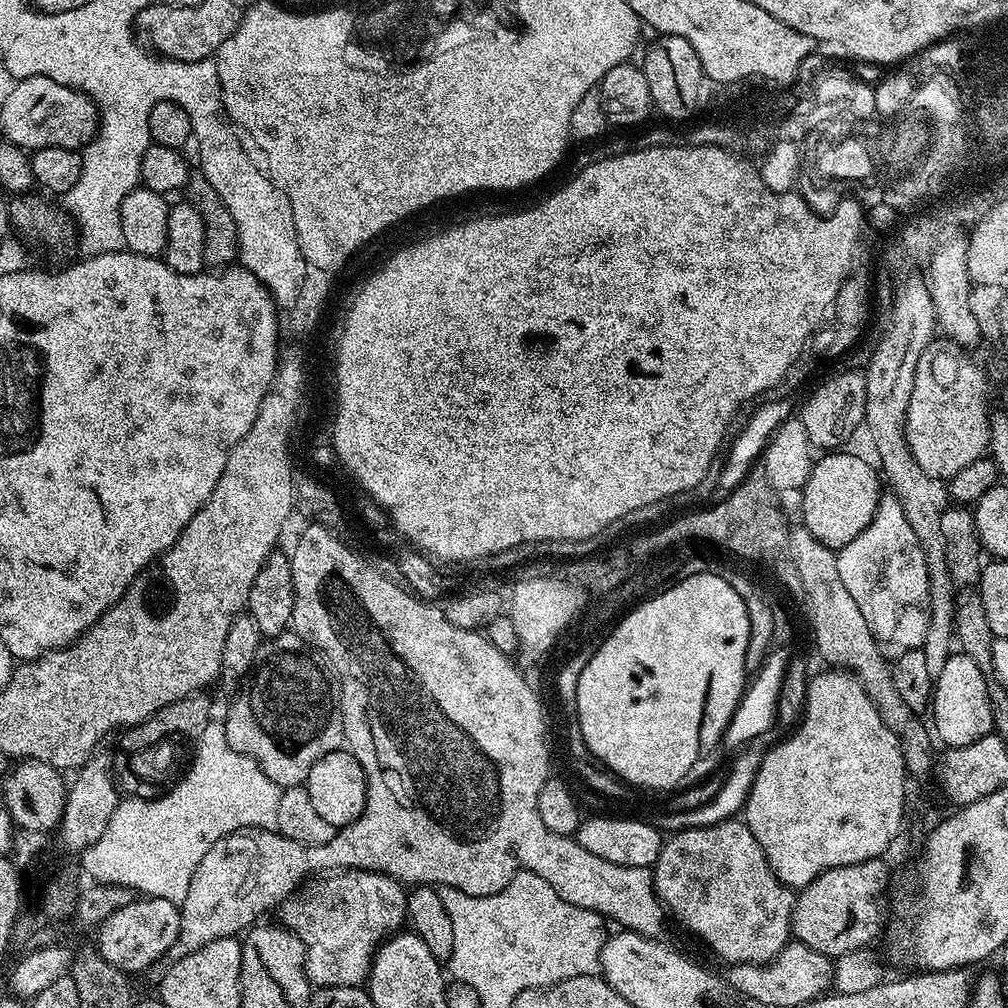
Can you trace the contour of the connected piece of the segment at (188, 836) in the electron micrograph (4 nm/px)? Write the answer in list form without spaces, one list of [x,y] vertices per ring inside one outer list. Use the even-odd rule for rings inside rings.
[[[220,722],[208,723],[198,743],[192,781],[178,785],[176,797],[161,794],[156,800],[121,799],[102,838],[84,849],[84,868],[97,885],[116,884],[178,906],[186,898],[198,862],[206,858],[206,850],[214,842],[241,828],[275,829],[282,790],[266,778],[259,763],[230,746]]]

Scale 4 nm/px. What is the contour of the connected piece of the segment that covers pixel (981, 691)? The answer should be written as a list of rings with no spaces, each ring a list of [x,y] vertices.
[[[963,654],[948,657],[942,674],[934,681],[930,701],[930,713],[936,723],[934,736],[939,743],[941,740],[948,748],[965,748],[993,731],[988,681],[986,673],[974,666],[974,658]]]

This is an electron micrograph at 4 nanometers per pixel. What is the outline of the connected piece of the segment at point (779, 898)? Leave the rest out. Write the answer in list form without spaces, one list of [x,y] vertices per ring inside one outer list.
[[[740,818],[719,820],[717,824],[703,824],[697,828],[680,828],[672,837],[665,839],[660,845],[660,856],[654,865],[654,879],[656,882],[656,895],[660,897],[661,904],[680,924],[685,924],[714,955],[725,960],[725,965],[733,964],[767,964],[790,943],[792,936],[792,907],[796,905],[796,896],[793,889],[788,888],[774,874],[762,846],[758,846],[758,838],[750,834],[747,824]]]

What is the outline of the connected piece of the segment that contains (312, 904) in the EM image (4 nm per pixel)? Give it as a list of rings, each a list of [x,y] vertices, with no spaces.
[[[340,870],[313,879],[307,888],[305,896],[293,895],[282,911],[283,923],[304,943],[310,957],[304,961],[309,981],[316,986],[359,985],[367,981],[377,948],[389,933],[405,927],[408,892],[392,876],[355,870]]]

